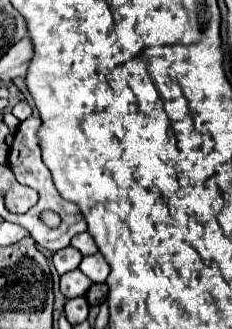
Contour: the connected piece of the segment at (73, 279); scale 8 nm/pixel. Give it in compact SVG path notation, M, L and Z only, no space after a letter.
M73 270L73 272L67 272L61 276L61 292L65 298L83 296L91 284L93 282L85 274L81 274L79 270Z

